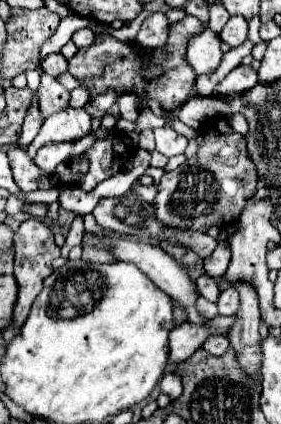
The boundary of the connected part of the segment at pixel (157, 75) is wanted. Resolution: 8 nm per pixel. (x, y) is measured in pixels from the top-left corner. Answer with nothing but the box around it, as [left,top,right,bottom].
[68,16,206,112]

